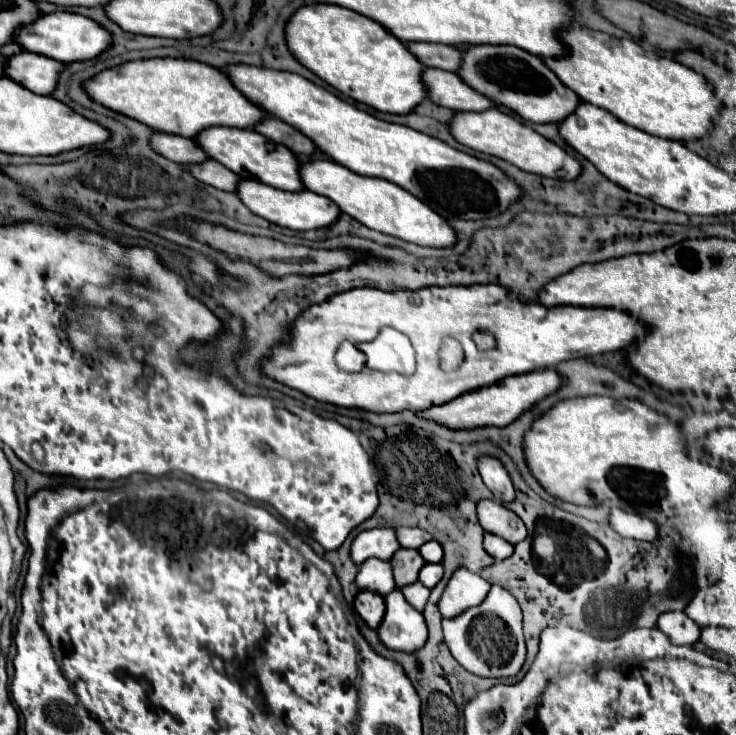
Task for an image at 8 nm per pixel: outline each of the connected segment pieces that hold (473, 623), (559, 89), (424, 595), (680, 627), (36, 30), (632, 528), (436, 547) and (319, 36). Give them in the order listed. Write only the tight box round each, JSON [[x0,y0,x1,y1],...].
[[443,585,525,677],[455,47,579,123],[401,583,429,611],[657,611,701,645],[15,11,111,63],[611,509,659,541],[419,541,443,563],[287,3,425,113]]

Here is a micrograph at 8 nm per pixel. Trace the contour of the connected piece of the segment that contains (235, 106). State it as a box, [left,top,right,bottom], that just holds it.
[83,59,265,139]

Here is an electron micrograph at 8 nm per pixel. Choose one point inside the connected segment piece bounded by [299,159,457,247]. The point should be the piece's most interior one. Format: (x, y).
(380, 205)

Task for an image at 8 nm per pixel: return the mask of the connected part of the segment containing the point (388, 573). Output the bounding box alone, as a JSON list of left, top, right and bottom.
[357,559,395,595]

